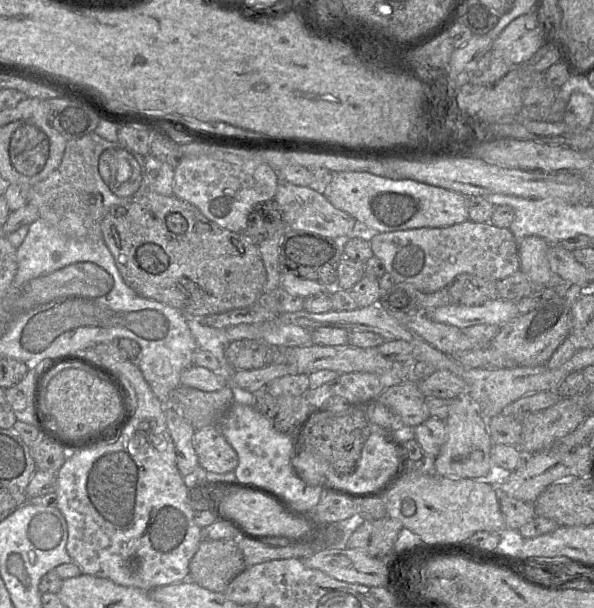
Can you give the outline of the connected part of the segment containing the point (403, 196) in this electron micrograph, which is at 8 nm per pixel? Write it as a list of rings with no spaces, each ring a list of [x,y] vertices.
[[[365,171],[332,172],[333,177],[324,191],[324,196],[339,210],[352,216],[378,232],[392,232],[414,228],[439,228],[468,220],[467,197],[441,187],[412,179],[390,179]]]

